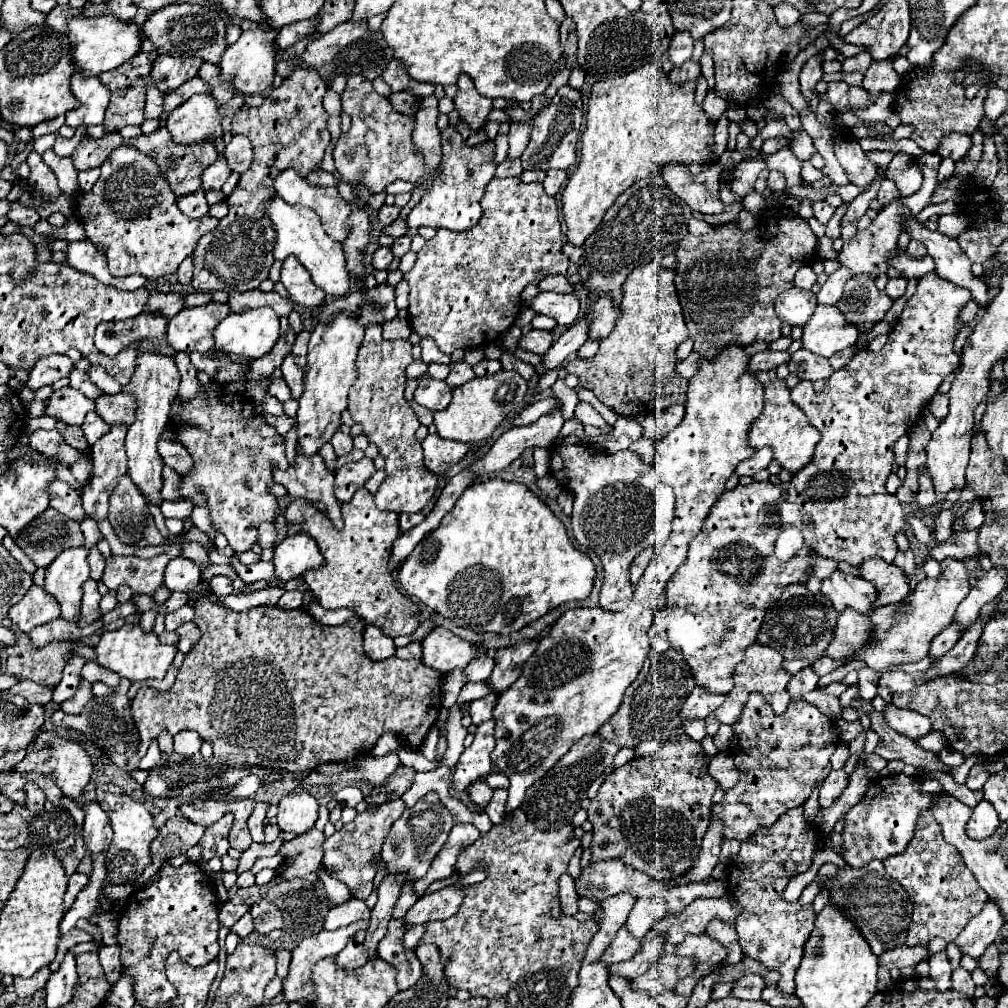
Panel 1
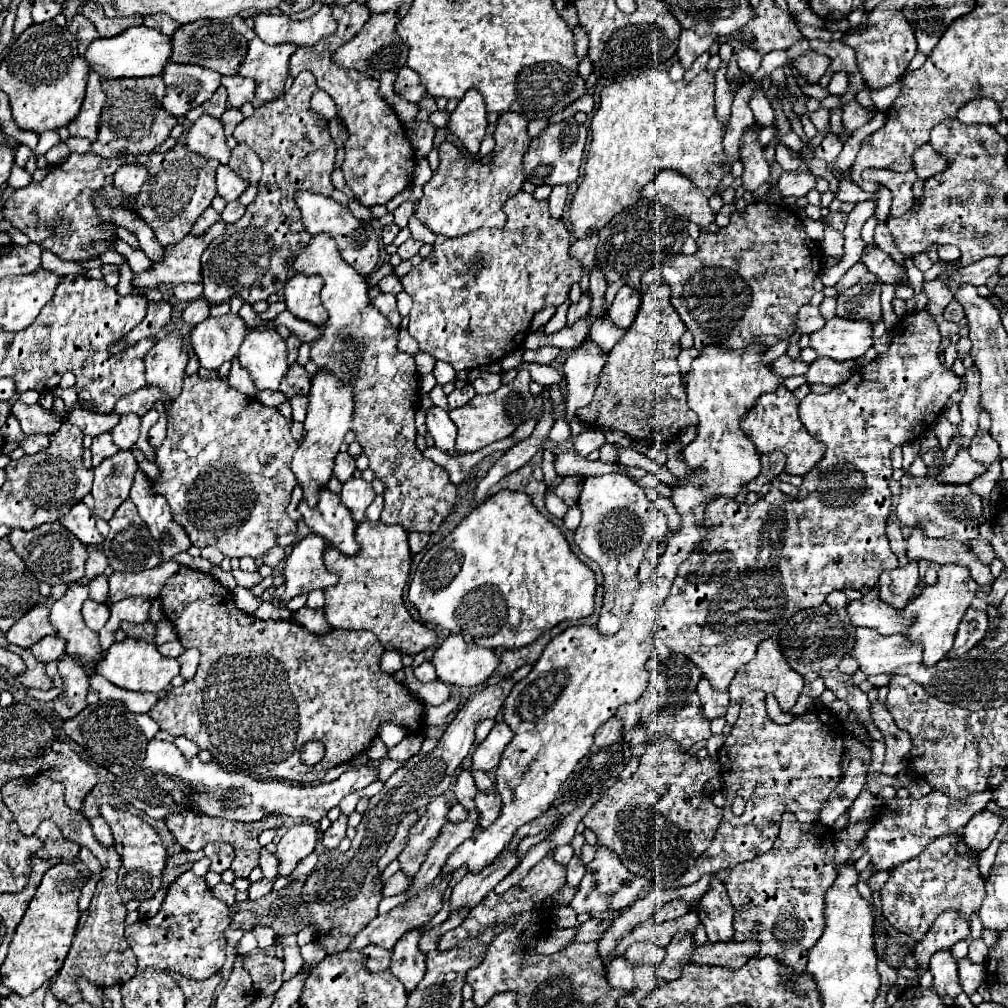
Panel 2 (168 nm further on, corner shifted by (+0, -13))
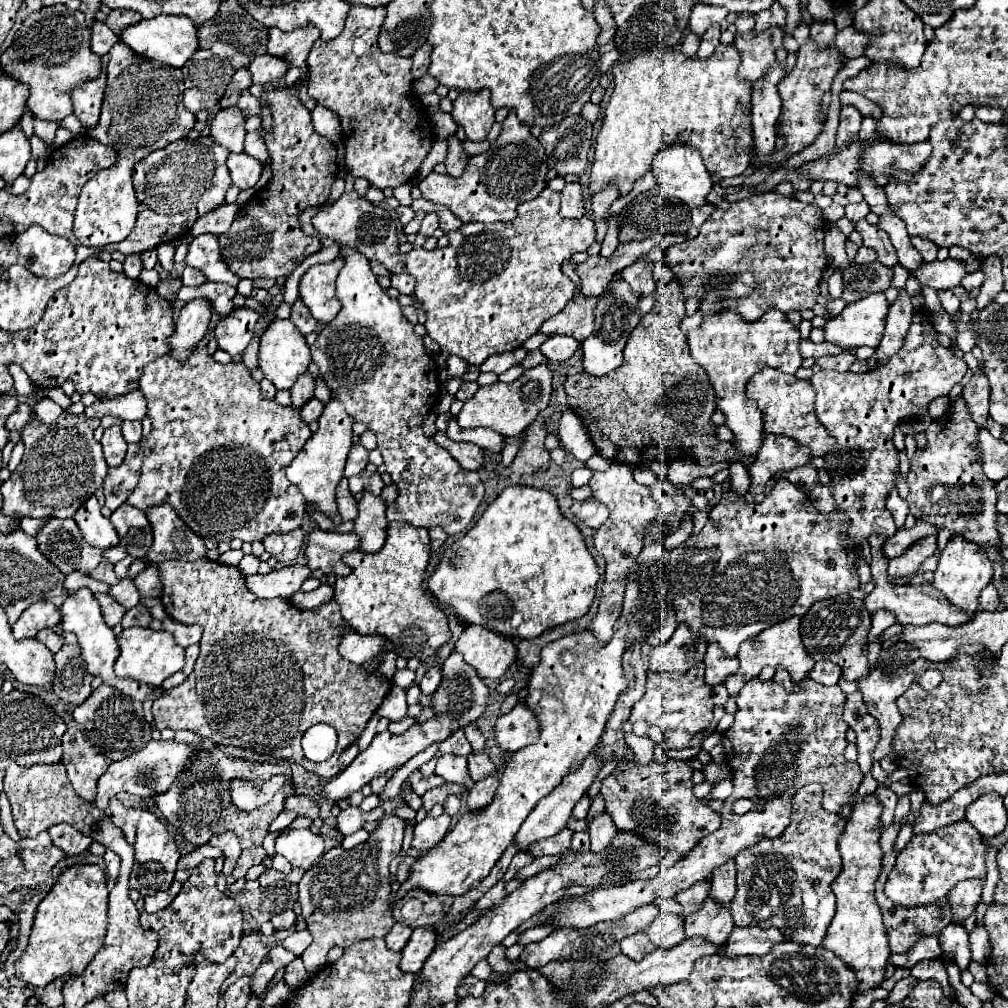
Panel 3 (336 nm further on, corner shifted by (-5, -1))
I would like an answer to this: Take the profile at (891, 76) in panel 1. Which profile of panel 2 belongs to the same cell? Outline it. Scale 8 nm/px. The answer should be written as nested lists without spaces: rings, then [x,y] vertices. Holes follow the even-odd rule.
[[[851,100],[851,102],[843,108],[843,116],[841,116],[841,120],[843,120],[845,132],[851,134],[851,132],[857,130],[859,126],[867,124],[867,122],[871,120],[871,114],[869,114],[865,108],[861,108],[855,100]]]

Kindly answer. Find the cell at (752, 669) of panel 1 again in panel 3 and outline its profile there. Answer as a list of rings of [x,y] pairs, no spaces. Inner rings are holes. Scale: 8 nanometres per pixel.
[[[796,616],[790,620],[784,620],[784,622],[778,622],[776,626],[746,640],[738,652],[738,660],[740,660],[740,668],[726,680],[726,688],[728,688],[728,694],[732,700],[736,700],[742,686],[748,680],[752,680],[754,676],[758,676],[760,670],[766,668],[768,664],[772,668],[786,668],[792,676],[792,682],[802,682],[808,676],[810,668],[814,666],[814,660],[806,654],[806,648],[800,640],[800,618],[796,618]]]

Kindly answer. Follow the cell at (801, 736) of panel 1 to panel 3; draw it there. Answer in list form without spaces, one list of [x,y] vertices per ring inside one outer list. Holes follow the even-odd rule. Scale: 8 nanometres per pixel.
[[[810,678],[804,680],[804,690],[794,694],[788,694],[774,680],[750,680],[736,698],[738,712],[734,714],[732,728],[722,734],[724,758],[734,780],[734,792],[724,800],[724,808],[720,810],[722,826],[714,834],[704,836],[698,846],[686,854],[686,858],[678,860],[672,868],[662,870],[656,878],[634,880],[614,888],[596,888],[584,898],[564,898],[560,912],[552,916],[548,924],[588,928],[596,922],[618,920],[626,912],[654,902],[658,896],[674,898],[676,892],[708,878],[714,868],[732,860],[744,848],[752,848],[764,838],[780,836],[790,824],[794,792],[808,782],[822,784],[824,810],[840,812],[864,778],[858,764],[844,760],[844,748],[848,744],[848,726],[842,720],[844,700],[846,696],[840,686],[818,684]],[[738,798],[750,798],[754,808],[742,816],[734,814],[732,802]]]

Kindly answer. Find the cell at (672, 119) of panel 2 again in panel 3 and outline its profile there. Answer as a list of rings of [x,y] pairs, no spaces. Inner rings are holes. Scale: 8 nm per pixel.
[[[718,46],[716,52],[706,58],[706,60],[698,60],[696,56],[694,58],[688,58],[684,56],[682,52],[648,52],[644,56],[636,56],[634,60],[628,60],[628,62],[622,62],[622,64],[616,64],[612,68],[612,78],[614,78],[614,90],[612,90],[612,96],[606,104],[606,112],[604,112],[604,120],[602,120],[602,128],[600,128],[600,134],[596,138],[596,150],[594,150],[594,162],[592,162],[592,174],[590,174],[590,194],[598,194],[602,192],[608,184],[616,184],[618,186],[618,192],[620,196],[626,196],[634,182],[644,176],[650,168],[652,168],[652,158],[654,154],[658,154],[662,148],[670,146],[670,144],[688,144],[688,146],[694,146],[700,150],[702,154],[702,160],[706,164],[706,168],[722,178],[730,178],[730,176],[738,176],[742,174],[748,164],[750,164],[750,150],[752,150],[752,130],[750,126],[740,126],[740,124],[748,124],[750,120],[750,84],[744,82],[744,80],[738,80],[736,78],[736,68],[740,64],[740,52],[734,48],[734,46]]]

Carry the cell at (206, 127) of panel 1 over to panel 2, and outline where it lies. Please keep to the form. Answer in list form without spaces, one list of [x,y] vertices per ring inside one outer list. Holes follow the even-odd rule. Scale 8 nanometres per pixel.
[[[201,116],[187,132],[187,148],[205,158],[215,158],[221,164],[229,162],[231,150],[227,146],[227,138],[223,134],[221,120],[213,116]]]

